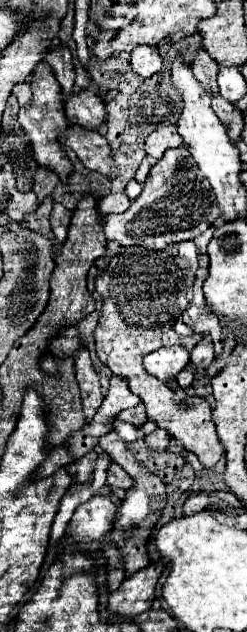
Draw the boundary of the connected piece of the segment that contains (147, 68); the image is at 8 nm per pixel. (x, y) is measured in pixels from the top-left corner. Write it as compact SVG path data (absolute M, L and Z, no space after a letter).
M142 45L132 51L130 65L132 65L134 73L138 73L142 79L150 79L152 75L156 75L162 69L162 57L158 55L156 47Z

